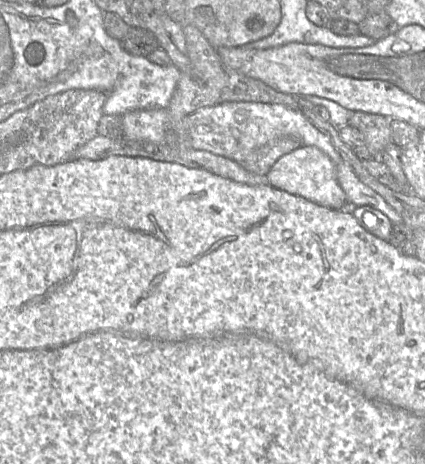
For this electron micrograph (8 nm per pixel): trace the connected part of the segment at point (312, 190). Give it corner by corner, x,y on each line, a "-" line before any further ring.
300,146
281,156
266,174
268,184
288,193
304,197
318,205
331,209
345,209
347,196
337,179
335,164
315,146

